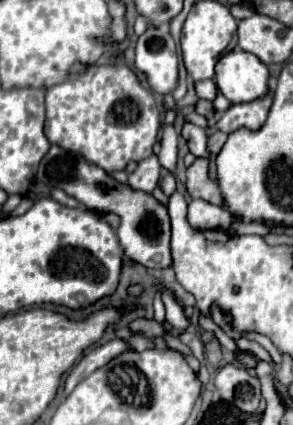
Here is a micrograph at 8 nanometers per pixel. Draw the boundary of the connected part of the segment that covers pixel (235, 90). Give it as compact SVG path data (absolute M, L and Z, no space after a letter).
M240 50L226 52L216 62L214 82L218 90L232 102L252 102L268 92L268 68L254 54Z

